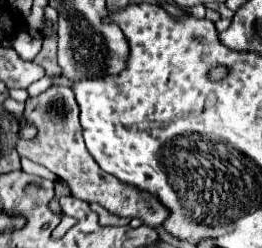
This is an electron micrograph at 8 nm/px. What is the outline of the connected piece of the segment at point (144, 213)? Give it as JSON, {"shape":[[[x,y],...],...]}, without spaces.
{"shape":[[[53,85],[47,91],[43,91],[39,97],[27,99],[25,117],[39,129],[39,135],[35,141],[19,139],[19,143],[17,143],[19,155],[27,157],[35,163],[41,163],[49,171],[53,171],[59,179],[63,179],[69,185],[73,197],[87,201],[87,203],[99,203],[107,211],[111,211],[113,215],[119,215],[119,217],[129,217],[129,219],[139,217],[149,227],[157,227],[169,217],[169,211],[153,195],[141,193],[139,189],[117,181],[117,177],[105,173],[97,165],[97,161],[93,161],[91,153],[85,149],[85,143],[83,143],[79,109],[77,109],[73,89]]]}

